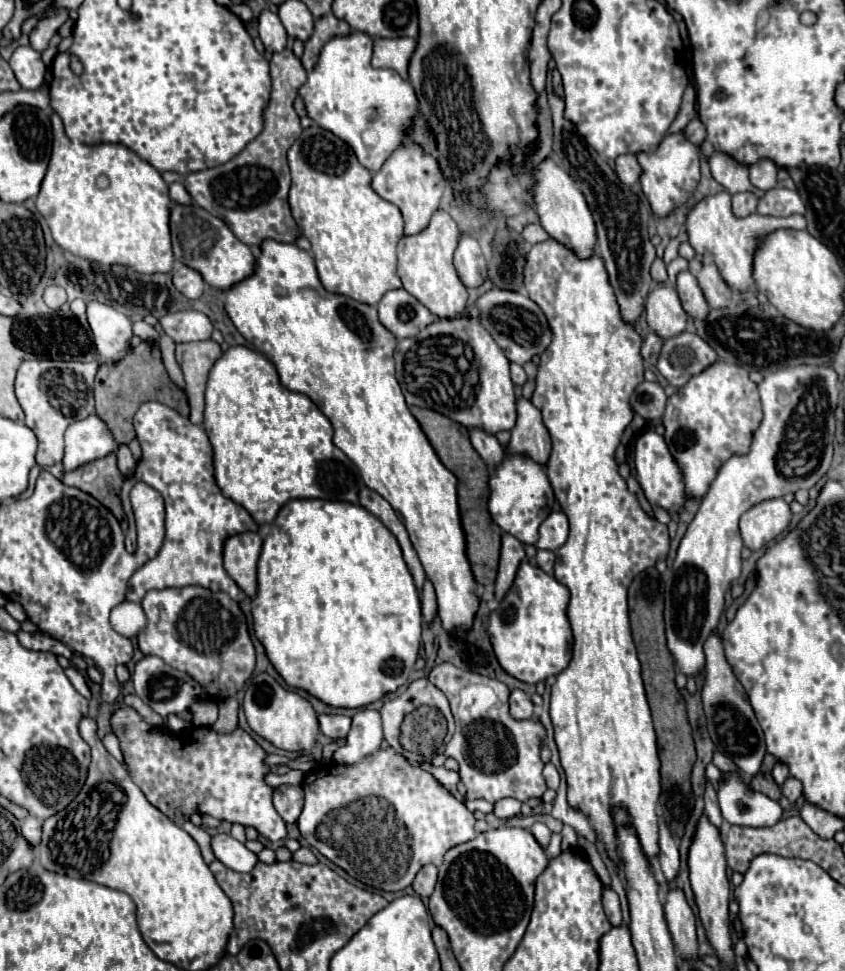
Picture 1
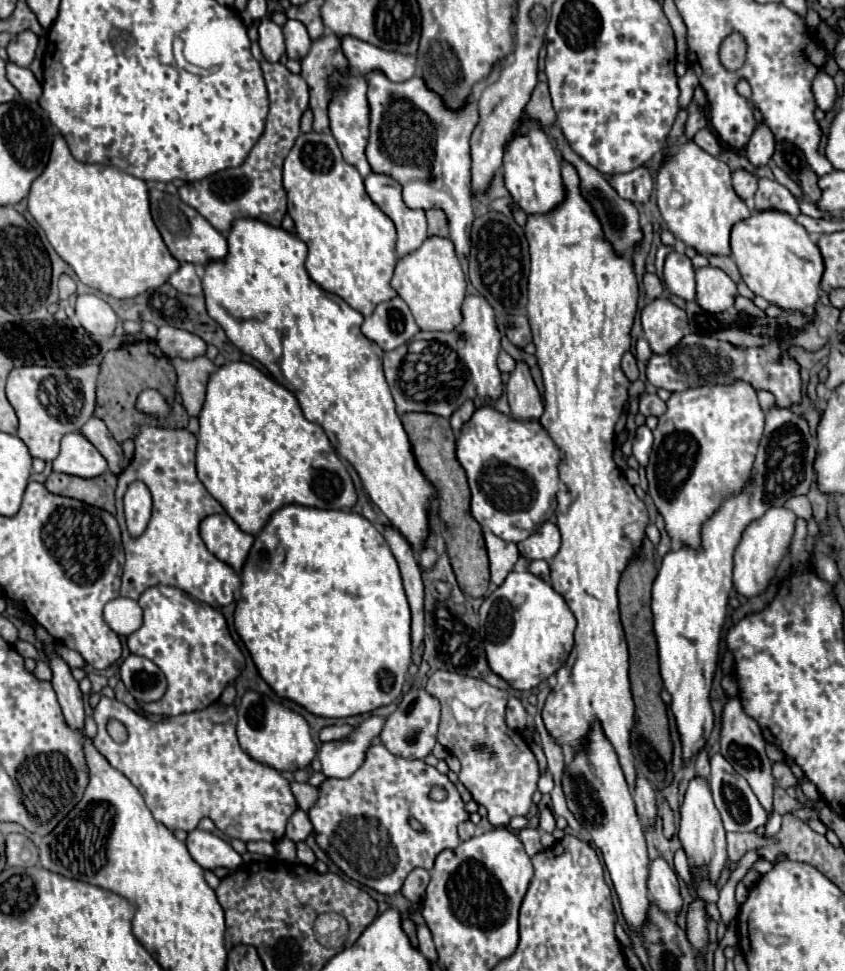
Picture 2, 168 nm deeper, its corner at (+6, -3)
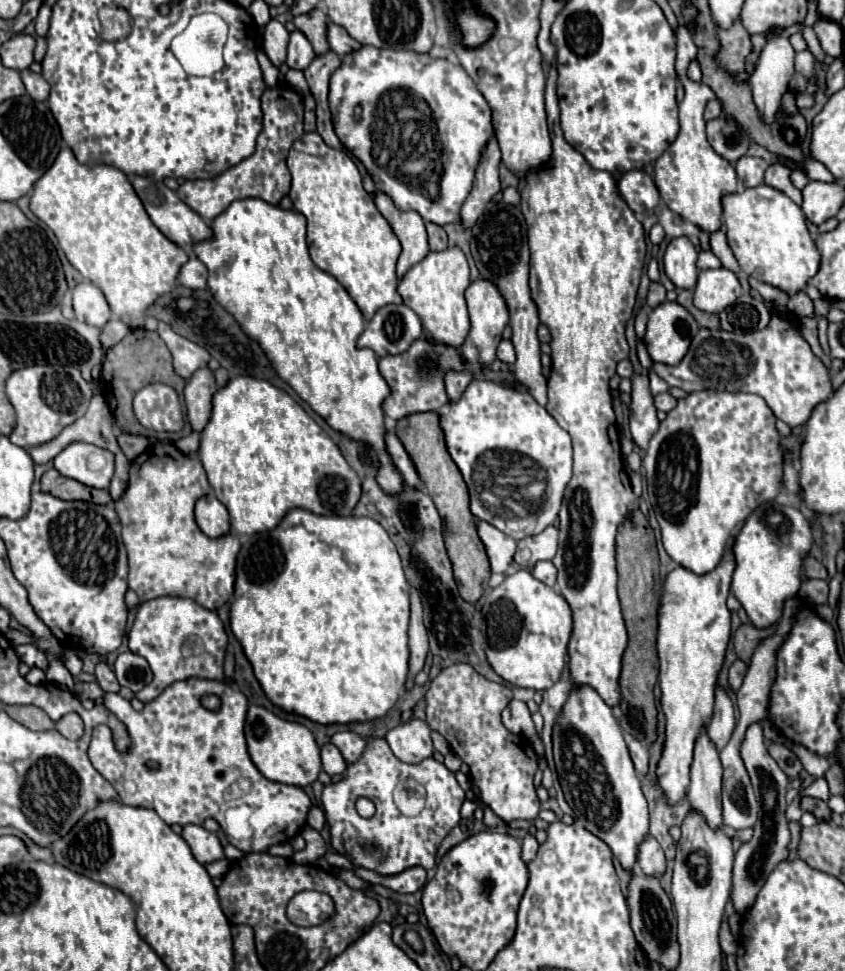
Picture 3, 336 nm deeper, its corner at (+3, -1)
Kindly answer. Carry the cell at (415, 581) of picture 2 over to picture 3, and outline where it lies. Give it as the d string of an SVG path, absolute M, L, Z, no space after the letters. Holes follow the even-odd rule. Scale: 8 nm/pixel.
M416 590L410 592L410 602L412 602L412 616L410 616L410 672L408 672L408 682L406 690L414 686L416 674L424 668L426 656L428 656L428 629L422 622L422 604L416 594Z

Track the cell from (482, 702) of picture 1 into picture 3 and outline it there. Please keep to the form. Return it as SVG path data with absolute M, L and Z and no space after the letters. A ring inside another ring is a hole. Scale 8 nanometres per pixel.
M454 664L450 668L444 668L432 680L432 684L426 692L426 704L428 704L426 722L432 730L440 732L448 740L450 750L454 750L462 758L462 762L466 762L470 766L470 778L472 778L474 786L478 786L482 802L486 806L490 806L496 812L496 816L500 816L506 822L534 820L534 818L538 818L540 812L540 802L534 786L534 774L538 770L538 756L528 740L524 740L522 736L516 736L504 728L504 724L500 720L500 712L506 708L506 704L510 700L512 700L510 686L496 684L496 682L484 678L472 666Z

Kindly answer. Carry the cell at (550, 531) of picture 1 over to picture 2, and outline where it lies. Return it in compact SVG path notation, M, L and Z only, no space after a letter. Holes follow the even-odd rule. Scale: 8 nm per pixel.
M545 522L539 530L535 530L527 540L519 542L519 552L529 560L551 560L561 546L561 534L557 524Z

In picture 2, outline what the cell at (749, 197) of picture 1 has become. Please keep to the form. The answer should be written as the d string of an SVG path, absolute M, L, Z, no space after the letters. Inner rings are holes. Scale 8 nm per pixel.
M737 170L737 172L733 172L733 188L735 188L737 196L743 202L747 202L757 192L757 178L745 170Z

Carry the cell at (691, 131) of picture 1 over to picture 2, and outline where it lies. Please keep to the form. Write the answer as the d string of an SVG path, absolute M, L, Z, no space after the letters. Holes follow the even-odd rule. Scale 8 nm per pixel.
M701 128L701 130L695 134L693 142L695 142L699 148L703 148L705 152L709 152L711 156L717 156L717 154L723 150L723 146L719 146L719 140L715 138L715 134L713 134L709 128Z

